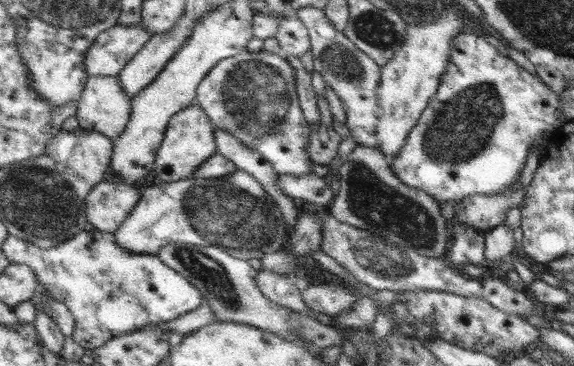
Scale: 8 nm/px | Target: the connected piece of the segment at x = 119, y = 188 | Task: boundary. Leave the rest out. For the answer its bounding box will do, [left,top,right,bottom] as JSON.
[87,180,141,233]

